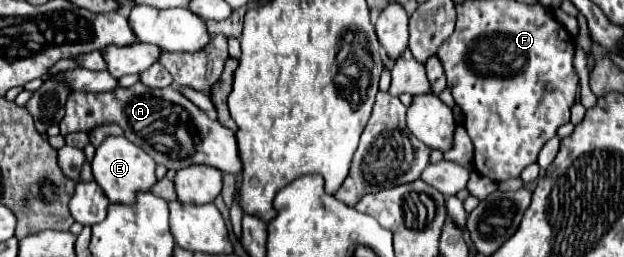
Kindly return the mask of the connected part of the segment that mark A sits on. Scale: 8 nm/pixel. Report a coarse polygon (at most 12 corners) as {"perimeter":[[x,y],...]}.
{"perimeter":[[173,87],[69,93],[61,135],[115,123],[155,163],[239,175],[237,137]]}

